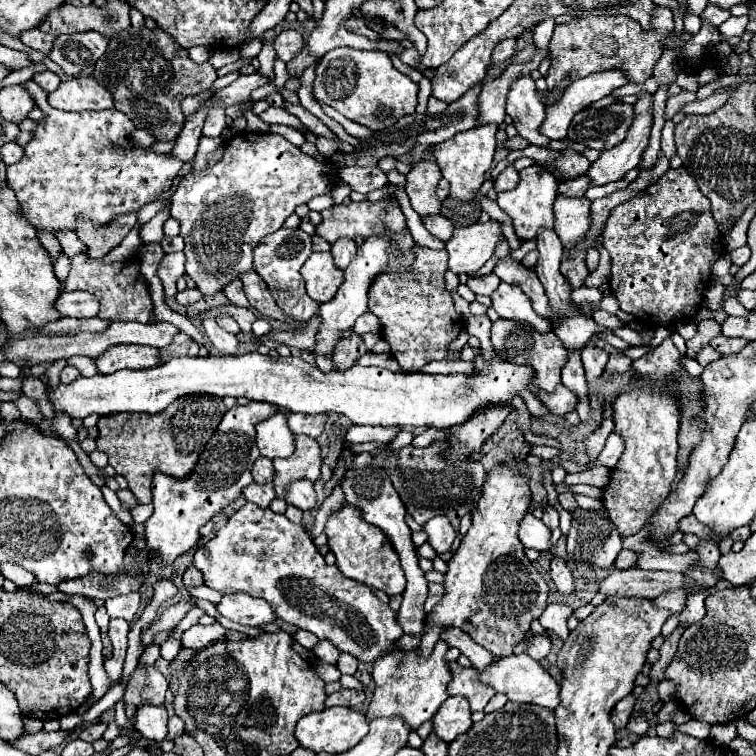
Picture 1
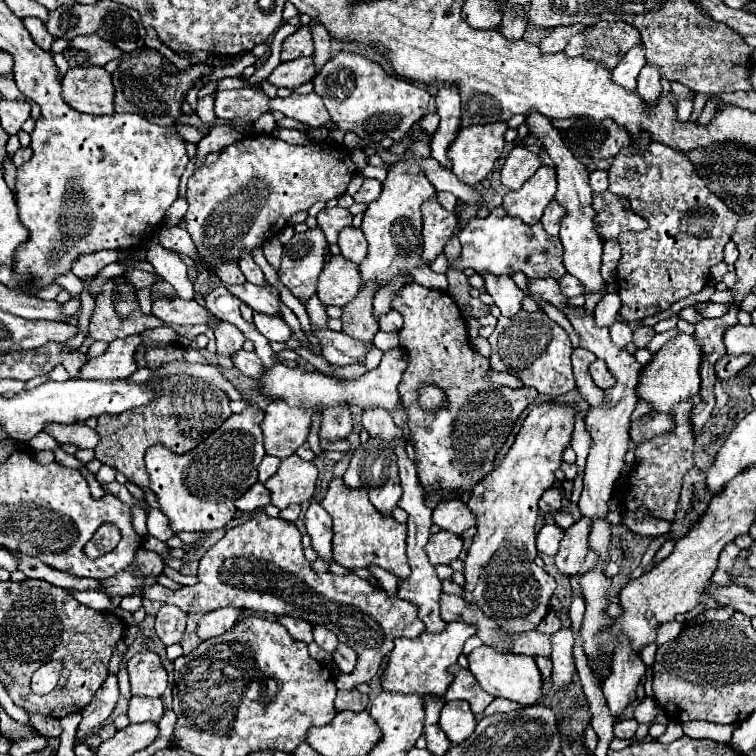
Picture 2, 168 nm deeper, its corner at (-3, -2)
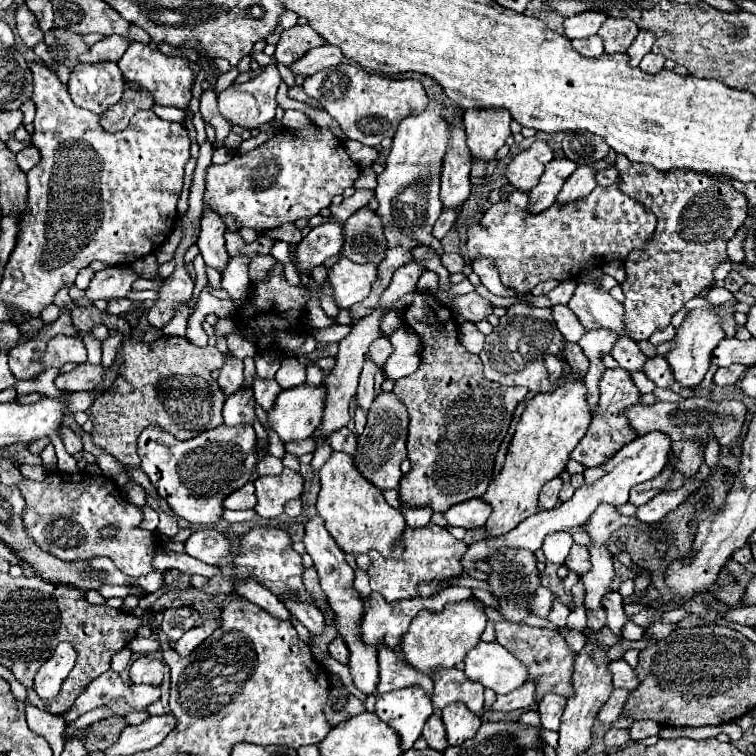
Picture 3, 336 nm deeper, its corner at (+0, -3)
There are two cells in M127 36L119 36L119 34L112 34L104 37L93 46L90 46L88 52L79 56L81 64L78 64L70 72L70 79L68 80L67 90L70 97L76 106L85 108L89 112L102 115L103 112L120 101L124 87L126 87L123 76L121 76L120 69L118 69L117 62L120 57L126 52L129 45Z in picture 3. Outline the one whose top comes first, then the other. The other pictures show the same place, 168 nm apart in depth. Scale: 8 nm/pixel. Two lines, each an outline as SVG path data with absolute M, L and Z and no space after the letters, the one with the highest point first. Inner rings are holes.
M119 34L104 37L100 42L90 46L88 52L79 56L80 63L117 63L124 52L126 52L129 43L127 36L119 36Z
M115 62L81 63L70 72L67 90L76 106L102 115L120 101L126 87Z

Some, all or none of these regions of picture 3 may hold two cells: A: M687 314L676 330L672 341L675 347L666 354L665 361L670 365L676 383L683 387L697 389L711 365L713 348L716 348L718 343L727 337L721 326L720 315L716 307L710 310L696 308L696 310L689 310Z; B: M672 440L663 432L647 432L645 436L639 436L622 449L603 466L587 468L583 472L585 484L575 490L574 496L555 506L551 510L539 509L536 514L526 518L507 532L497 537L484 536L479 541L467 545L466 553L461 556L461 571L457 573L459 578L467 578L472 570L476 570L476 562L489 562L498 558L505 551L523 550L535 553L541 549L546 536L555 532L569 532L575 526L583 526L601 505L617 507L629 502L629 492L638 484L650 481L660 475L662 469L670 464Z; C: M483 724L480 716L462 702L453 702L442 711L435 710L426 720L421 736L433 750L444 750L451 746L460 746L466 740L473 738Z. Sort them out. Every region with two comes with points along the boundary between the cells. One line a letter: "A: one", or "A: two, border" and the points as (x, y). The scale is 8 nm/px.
A: one
B: one
C: two, border (441, 711), (440, 717), (449, 746)

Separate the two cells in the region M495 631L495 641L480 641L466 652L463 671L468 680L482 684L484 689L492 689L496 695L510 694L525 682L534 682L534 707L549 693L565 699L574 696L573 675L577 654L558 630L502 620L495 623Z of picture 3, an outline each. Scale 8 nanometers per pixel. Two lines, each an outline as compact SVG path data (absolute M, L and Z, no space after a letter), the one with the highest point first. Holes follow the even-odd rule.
M502 620L495 623L495 631L495 642L504 646L510 654L514 655L520 663L524 664L527 671L527 681L534 682L534 707L544 699L544 695L549 693L563 696L565 699L574 696L573 675L577 654L568 646L564 636L558 630L544 627L534 628L524 623Z
M480 641L466 652L463 662L468 680L492 689L496 695L510 694L527 682L524 664L495 641Z

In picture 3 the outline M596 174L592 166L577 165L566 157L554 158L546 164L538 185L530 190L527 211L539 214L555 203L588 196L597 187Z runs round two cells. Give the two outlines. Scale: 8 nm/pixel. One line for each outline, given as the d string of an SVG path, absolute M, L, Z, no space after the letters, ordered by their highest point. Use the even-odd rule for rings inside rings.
M566 157L554 158L548 162L538 185L529 192L527 211L531 214L539 214L557 203L557 197L559 197L564 183L576 169L577 164Z
M577 165L577 169L564 183L557 197L557 205L588 196L597 187L596 174L597 170L592 166Z

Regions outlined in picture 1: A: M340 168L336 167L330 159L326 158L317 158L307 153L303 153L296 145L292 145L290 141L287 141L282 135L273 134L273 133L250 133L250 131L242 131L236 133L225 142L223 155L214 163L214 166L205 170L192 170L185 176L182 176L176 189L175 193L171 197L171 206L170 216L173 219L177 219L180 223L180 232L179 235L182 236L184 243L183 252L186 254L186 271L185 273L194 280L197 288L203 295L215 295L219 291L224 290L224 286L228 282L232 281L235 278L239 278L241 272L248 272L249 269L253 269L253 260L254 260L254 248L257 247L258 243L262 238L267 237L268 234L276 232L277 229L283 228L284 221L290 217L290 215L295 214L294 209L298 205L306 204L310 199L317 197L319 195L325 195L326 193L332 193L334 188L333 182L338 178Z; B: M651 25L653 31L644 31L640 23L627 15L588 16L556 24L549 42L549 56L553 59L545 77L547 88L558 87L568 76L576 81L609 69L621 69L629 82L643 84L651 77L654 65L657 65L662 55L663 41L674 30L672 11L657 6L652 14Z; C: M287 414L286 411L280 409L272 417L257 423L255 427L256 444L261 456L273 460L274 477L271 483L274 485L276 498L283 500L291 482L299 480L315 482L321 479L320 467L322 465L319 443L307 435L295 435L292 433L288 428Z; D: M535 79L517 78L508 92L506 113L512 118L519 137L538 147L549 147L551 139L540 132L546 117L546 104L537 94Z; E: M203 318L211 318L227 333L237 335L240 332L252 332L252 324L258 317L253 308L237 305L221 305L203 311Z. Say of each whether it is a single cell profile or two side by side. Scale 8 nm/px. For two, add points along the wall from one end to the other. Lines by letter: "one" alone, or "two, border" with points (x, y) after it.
A: one
B: one
C: two, border (295, 435), (294, 449), (289, 455), (277, 457), (273, 460)
D: one
E: two, border (215, 320), (221, 314), (228, 315), (237, 323), (241, 331)

